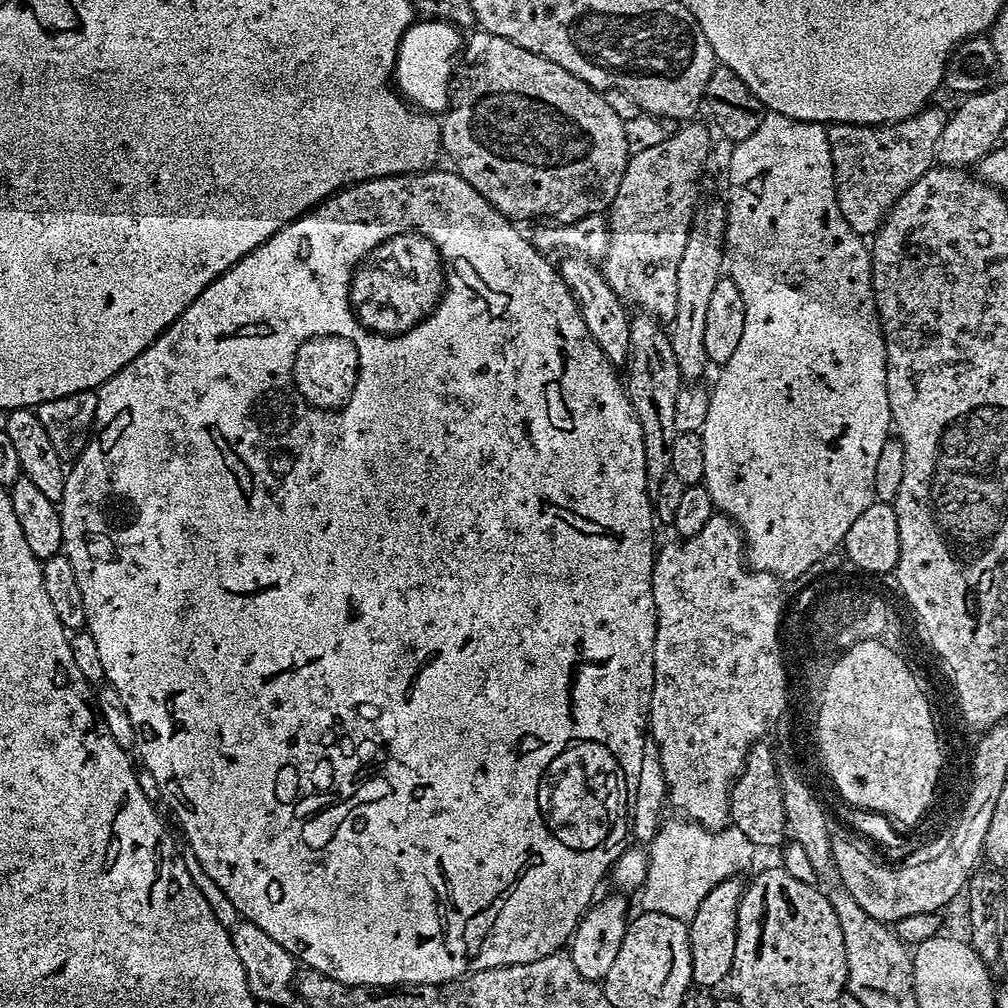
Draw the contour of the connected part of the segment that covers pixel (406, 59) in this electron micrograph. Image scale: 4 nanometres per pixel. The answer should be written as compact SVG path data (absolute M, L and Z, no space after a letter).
M427 18L415 21L404 32L393 55L393 83L418 107L428 114L440 114L448 107L448 94L454 75L455 56L461 53L464 36L459 27L444 20Z

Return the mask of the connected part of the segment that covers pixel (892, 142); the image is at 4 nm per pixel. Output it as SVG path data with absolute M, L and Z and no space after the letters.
M932 104L896 123L832 124L827 127L835 196L842 216L852 230L863 236L873 235L898 198L933 167L947 117L947 111Z

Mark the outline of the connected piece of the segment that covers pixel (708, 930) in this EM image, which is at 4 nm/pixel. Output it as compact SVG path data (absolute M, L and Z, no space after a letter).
M739 879L723 880L706 894L702 906L688 924L688 941L692 959L692 982L697 989L712 990L715 984L723 985L727 981L734 962L736 945L736 915L745 885Z

